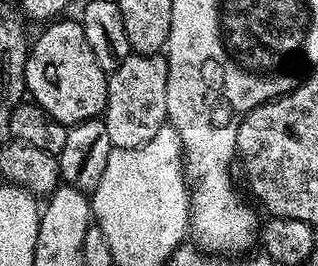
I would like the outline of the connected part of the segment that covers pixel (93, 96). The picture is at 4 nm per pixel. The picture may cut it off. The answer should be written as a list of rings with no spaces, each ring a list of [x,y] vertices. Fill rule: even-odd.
[[[61,16],[50,21],[36,39],[32,39],[27,68],[25,69],[25,89],[28,97],[63,125],[77,126],[92,118],[101,118],[107,104],[109,79],[107,72],[99,68],[95,52],[87,45],[80,21]]]

